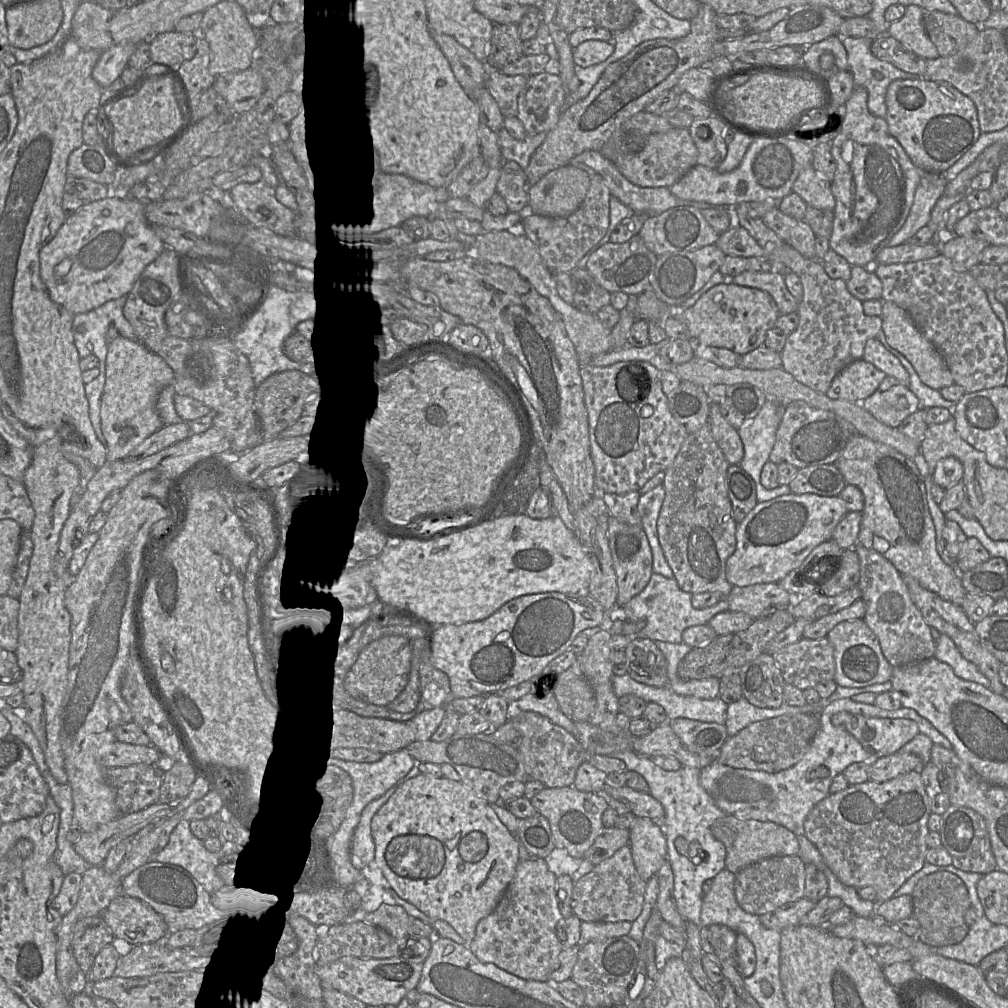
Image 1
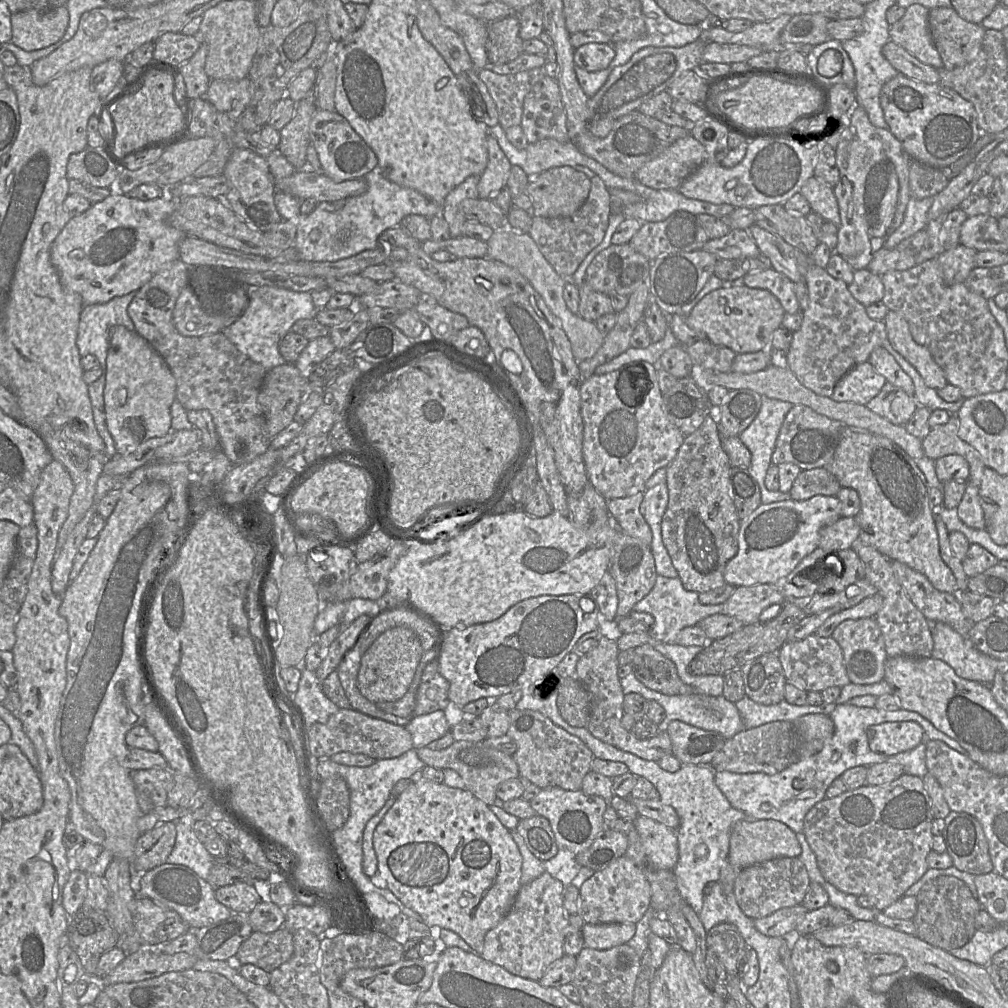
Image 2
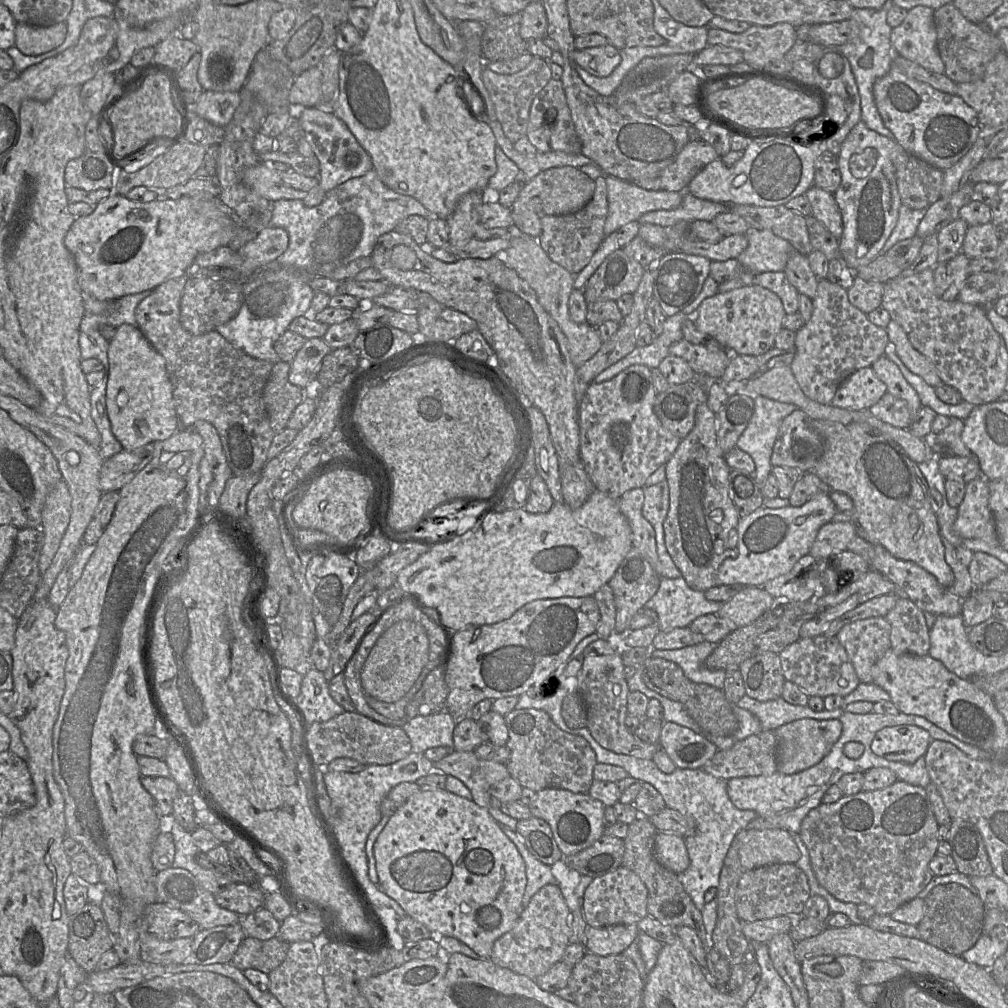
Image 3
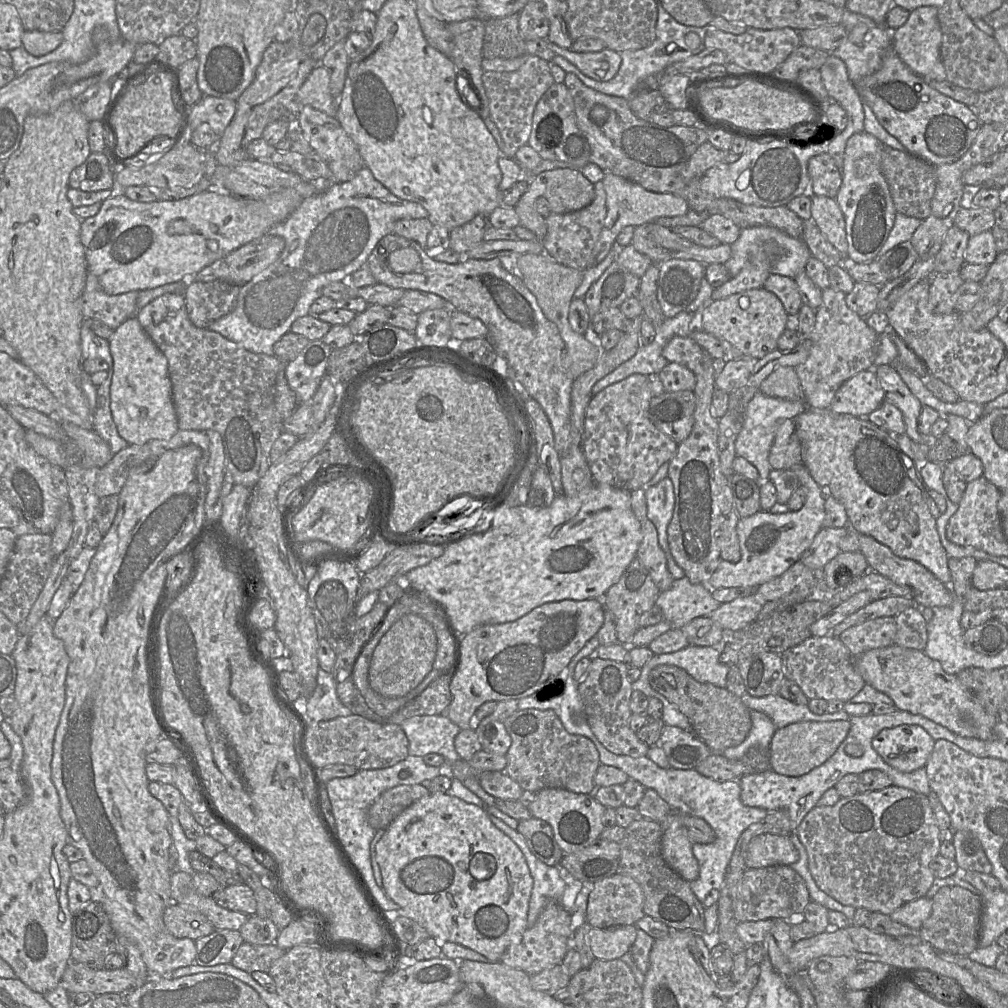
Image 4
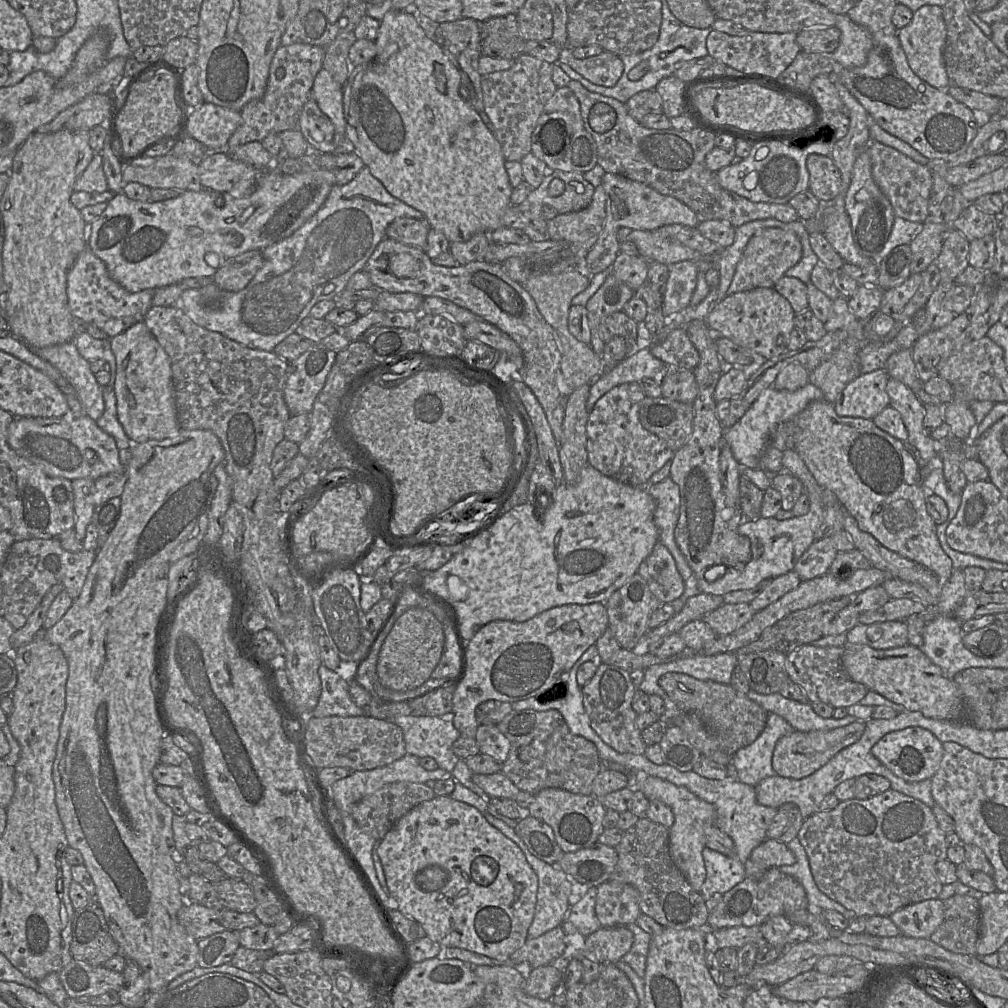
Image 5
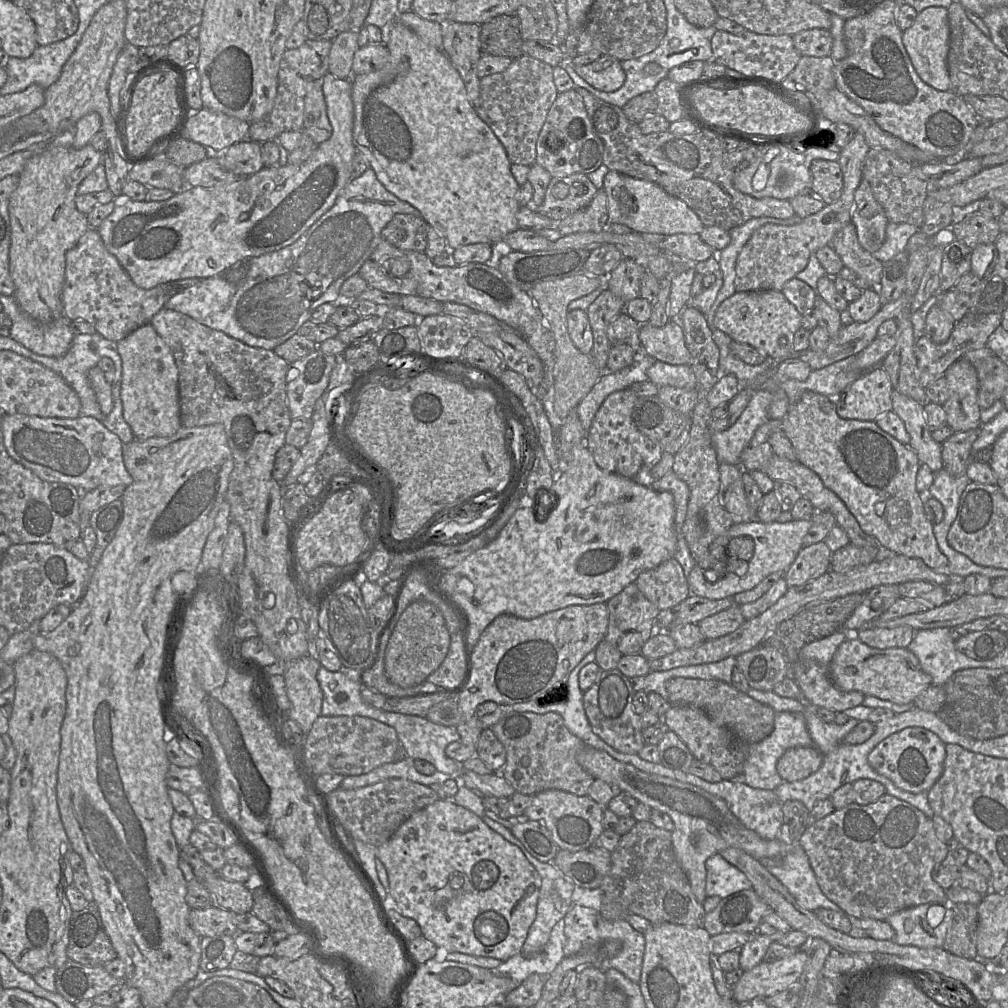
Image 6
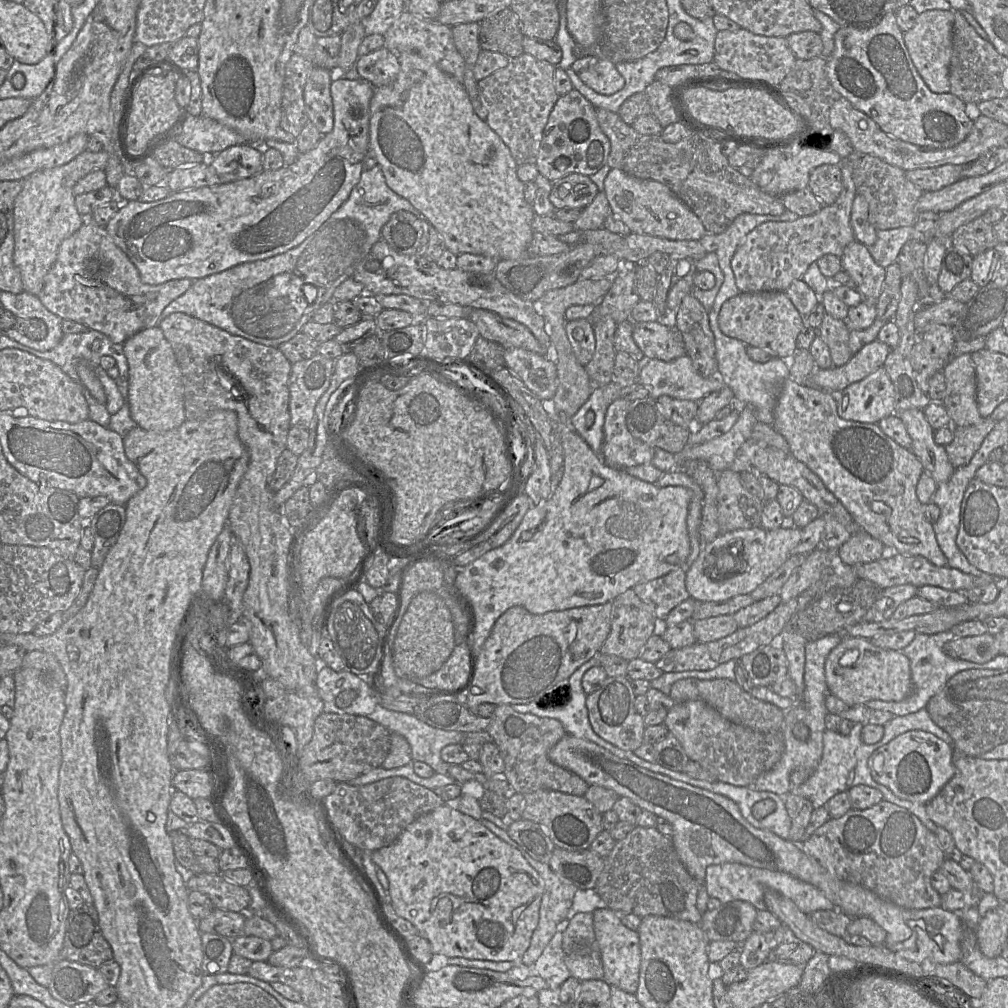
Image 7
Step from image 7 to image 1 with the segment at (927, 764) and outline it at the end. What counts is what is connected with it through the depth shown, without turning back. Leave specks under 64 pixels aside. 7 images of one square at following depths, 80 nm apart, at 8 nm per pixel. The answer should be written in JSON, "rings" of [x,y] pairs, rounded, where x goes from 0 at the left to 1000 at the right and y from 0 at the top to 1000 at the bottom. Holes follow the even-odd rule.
{"rings":[[[834,705],[825,710],[825,718],[845,728],[866,752],[874,752],[890,746],[913,725],[910,717],[900,712],[869,712]]]}

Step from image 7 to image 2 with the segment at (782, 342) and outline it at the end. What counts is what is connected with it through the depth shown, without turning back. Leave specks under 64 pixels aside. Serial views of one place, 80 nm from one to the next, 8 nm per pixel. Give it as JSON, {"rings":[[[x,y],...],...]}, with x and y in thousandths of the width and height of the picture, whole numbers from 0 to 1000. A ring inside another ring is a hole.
{"rings":[[[734,279],[719,281],[702,291],[680,314],[680,318],[686,326],[698,330],[707,341],[738,351],[765,345],[766,331],[776,324],[778,312],[773,298],[764,289],[744,286]]]}

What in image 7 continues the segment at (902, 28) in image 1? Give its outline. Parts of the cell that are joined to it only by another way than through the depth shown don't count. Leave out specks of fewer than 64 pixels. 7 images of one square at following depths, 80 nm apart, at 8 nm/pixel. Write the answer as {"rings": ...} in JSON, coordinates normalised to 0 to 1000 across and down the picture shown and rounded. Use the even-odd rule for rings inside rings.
{"rings":[[[921,10],[911,14],[907,26],[896,34],[904,60],[921,87],[930,93],[942,91],[941,64],[944,55],[946,10]]]}

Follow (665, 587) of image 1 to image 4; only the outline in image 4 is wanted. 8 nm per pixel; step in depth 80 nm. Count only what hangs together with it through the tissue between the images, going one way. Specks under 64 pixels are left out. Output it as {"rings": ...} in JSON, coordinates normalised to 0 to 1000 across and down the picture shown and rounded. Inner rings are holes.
{"rings":[[[682,572],[670,574],[665,584],[655,587],[650,600],[658,608],[658,616],[662,616],[667,624],[676,624],[688,613],[704,611],[713,603],[714,597],[710,596],[705,589],[706,585],[697,579],[688,579]]]}

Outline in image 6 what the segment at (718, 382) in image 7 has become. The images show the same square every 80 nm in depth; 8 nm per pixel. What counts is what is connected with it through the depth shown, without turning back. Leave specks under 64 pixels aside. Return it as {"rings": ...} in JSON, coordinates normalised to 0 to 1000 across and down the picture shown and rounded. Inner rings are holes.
{"rings":[[[650,358],[642,368],[644,378],[653,385],[668,383],[672,385],[690,386],[690,374],[684,362],[666,362]]]}

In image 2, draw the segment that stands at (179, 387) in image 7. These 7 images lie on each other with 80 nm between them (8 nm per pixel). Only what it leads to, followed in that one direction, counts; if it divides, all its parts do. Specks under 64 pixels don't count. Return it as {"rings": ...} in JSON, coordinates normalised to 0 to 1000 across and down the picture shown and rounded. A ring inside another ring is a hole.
{"rings":[[[115,323],[105,356],[103,408],[115,449],[124,450],[142,438],[171,428],[169,405],[175,397],[175,377],[163,356],[135,328]]]}

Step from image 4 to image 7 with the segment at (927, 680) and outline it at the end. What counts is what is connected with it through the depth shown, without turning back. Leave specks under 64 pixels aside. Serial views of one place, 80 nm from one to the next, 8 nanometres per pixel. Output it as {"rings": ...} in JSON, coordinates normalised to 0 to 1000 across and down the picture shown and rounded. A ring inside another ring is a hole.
{"rings":[[[836,632],[819,653],[818,672],[822,687],[842,701],[864,694],[894,695],[906,684],[902,654],[894,646],[870,642],[858,632]]]}

